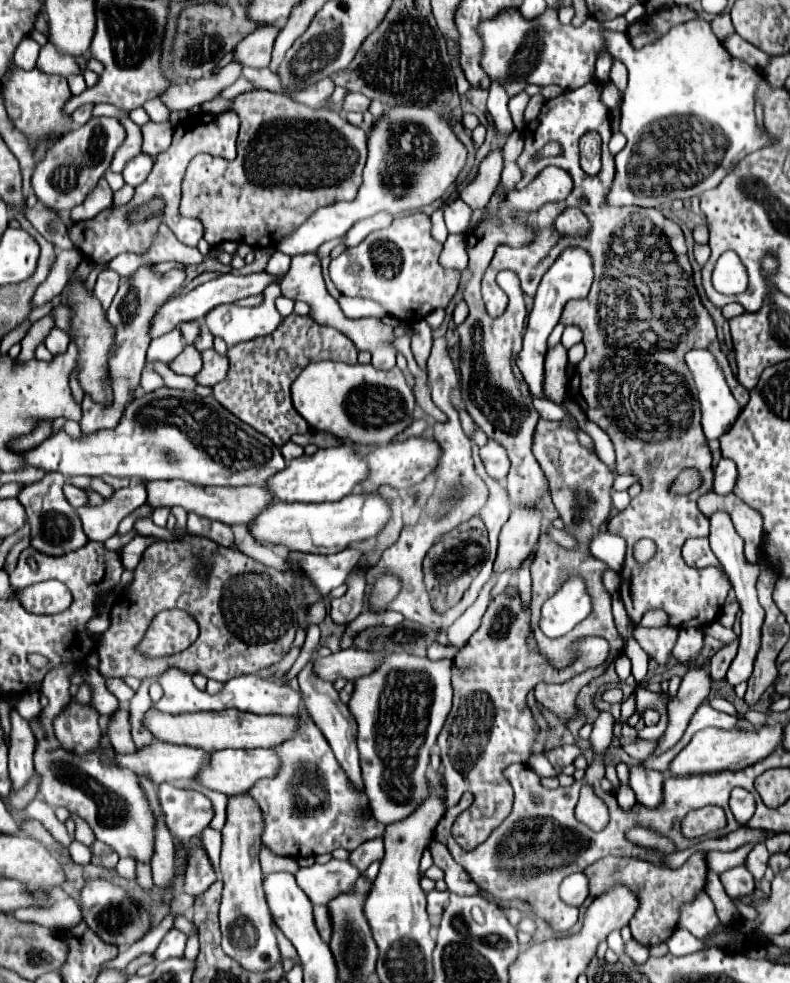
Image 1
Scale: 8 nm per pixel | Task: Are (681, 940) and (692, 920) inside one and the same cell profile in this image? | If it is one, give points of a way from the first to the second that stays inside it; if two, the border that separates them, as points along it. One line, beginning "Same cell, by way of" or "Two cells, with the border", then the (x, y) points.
Two cells, with the border (677, 928), (687, 929), (688, 931), (690, 931), (690, 933), (692, 933), (692, 935), (694, 935), (694, 937), (697, 937), (698, 939), (702, 940)

